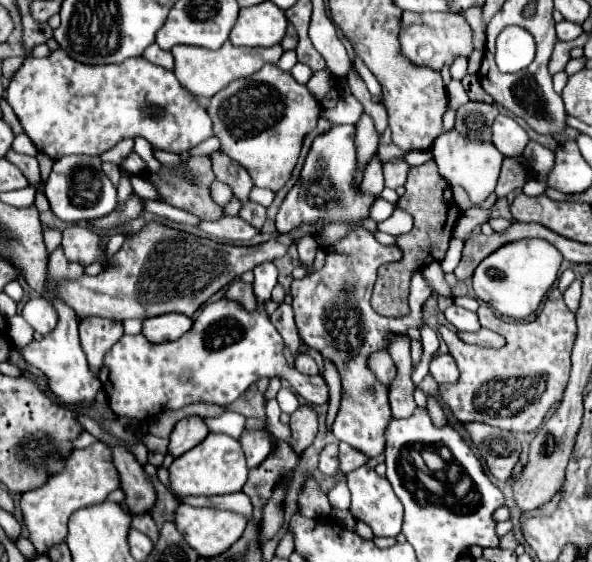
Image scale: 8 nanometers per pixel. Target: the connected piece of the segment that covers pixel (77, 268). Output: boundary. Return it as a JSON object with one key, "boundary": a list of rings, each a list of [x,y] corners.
{"boundary":[[[59,246],[49,260],[49,272],[51,278],[79,278],[83,274],[83,266],[77,262],[71,262],[65,258],[63,248]]]}

